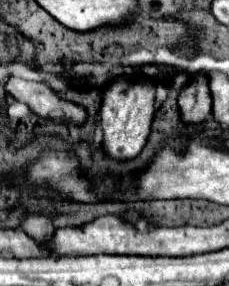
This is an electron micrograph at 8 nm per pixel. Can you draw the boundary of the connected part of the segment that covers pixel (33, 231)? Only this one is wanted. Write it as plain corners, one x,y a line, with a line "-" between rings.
40,214
28,216
28,218
22,222
22,228
24,228
24,232
26,232
30,238
36,238
36,242
44,242
50,239
55,232
50,218
48,218
48,216
40,216

